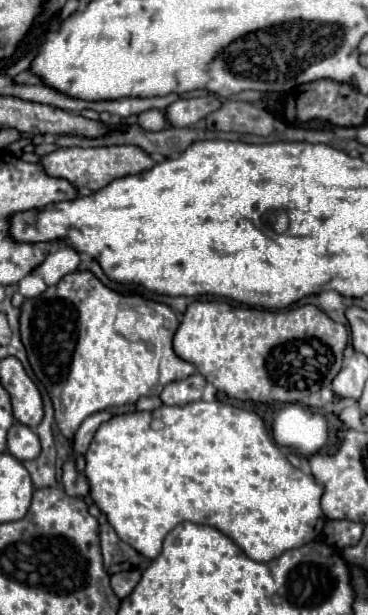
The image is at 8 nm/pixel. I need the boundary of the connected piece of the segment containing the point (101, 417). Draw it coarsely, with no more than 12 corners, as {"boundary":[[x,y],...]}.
{"boundary":[[97,412],[79,426],[73,450],[85,454],[97,428],[115,414]]}

